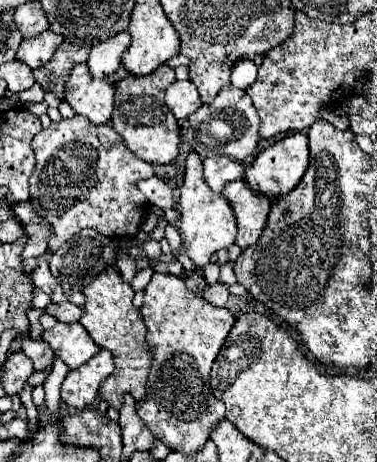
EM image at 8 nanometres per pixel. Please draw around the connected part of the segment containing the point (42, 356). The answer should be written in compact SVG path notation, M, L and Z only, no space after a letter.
M18 335L16 339L22 343L22 353L34 361L36 371L52 365L52 349L50 345L46 345L46 341L42 341L42 337L34 339L30 335Z

